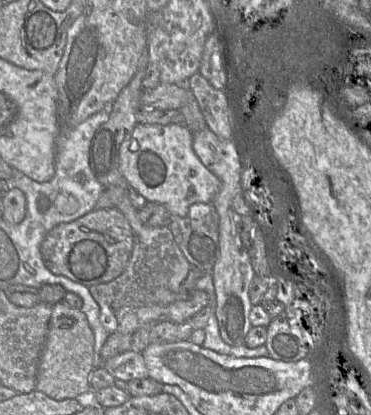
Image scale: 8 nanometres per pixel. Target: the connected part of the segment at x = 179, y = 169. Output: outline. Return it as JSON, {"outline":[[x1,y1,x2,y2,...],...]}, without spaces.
{"outline":[[137,124,121,143,119,168,128,183,148,202,164,205,173,217,184,217,194,203,212,203,220,189,220,180,208,170,193,149,193,133,185,124]]}

